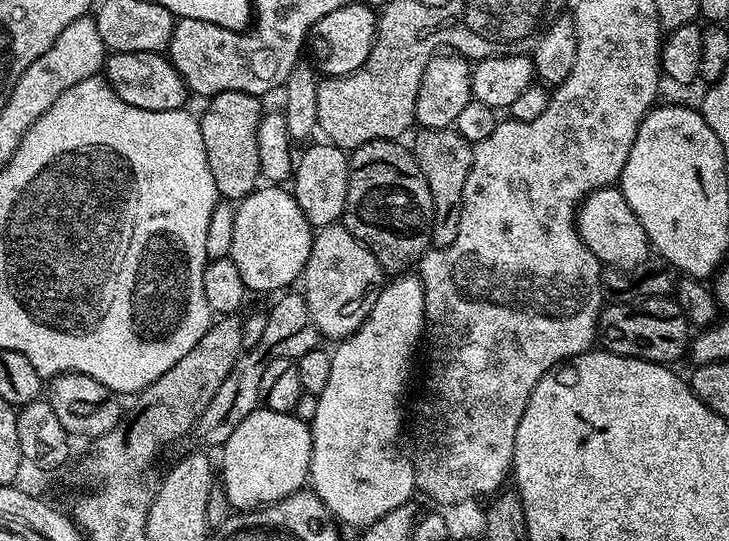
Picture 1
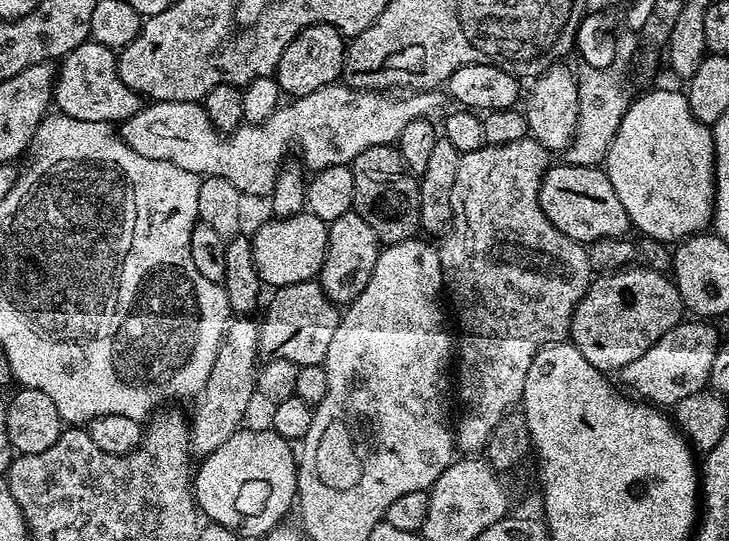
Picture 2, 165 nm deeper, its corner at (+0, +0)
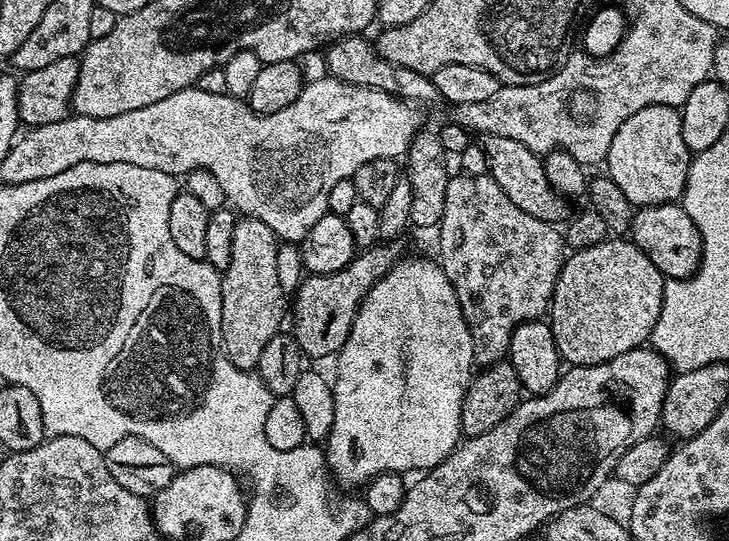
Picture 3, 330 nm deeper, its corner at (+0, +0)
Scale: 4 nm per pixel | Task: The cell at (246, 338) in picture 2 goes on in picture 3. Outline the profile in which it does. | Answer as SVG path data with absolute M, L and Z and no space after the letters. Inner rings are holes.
M251 218L237 219L234 226L234 242L230 246L230 266L223 269L220 278L222 290L222 342L224 352L234 362L234 366L255 369L262 358L262 350L266 350L266 342L274 338L285 327L284 294L278 280L278 237L266 226L266 222Z

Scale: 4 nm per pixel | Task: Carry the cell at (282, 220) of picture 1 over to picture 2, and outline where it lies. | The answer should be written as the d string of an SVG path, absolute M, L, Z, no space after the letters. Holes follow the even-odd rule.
M307 210L294 214L293 217L282 219L268 218L268 221L257 230L251 233L252 249L254 250L254 262L265 285L272 284L273 289L290 286L291 283L316 280L320 274L320 267L326 258L326 246L328 245L328 224Z

